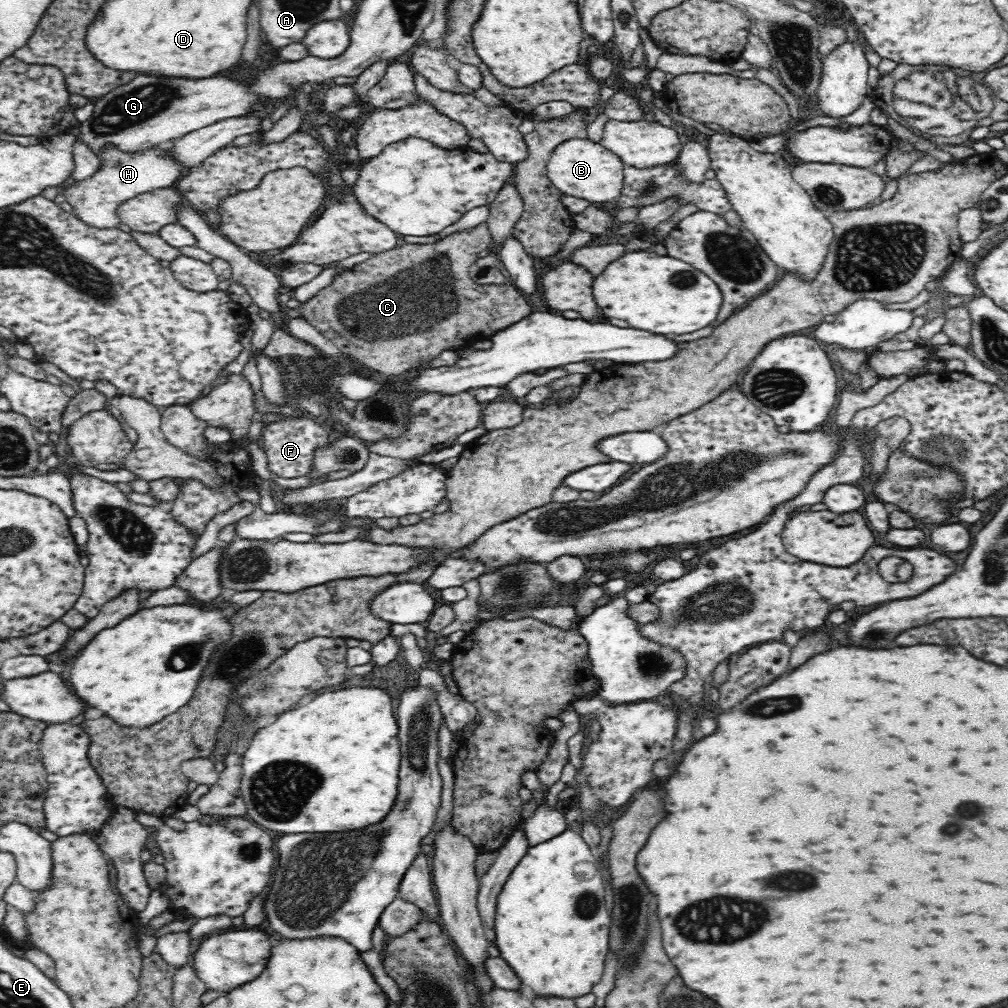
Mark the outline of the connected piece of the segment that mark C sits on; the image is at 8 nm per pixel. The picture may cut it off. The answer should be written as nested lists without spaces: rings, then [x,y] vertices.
[[[482,222],[474,228],[466,228],[460,232],[452,232],[448,236],[444,236],[432,244],[399,244],[391,251],[378,253],[364,260],[356,266],[346,269],[343,273],[334,277],[330,285],[318,291],[316,295],[300,304],[301,316],[306,319],[314,328],[328,338],[344,355],[350,355],[360,365],[366,365],[374,372],[383,374],[384,376],[400,376],[404,372],[410,370],[418,370],[424,368],[426,364],[430,364],[430,360],[438,354],[442,354],[446,350],[456,350],[469,348],[472,344],[476,344],[483,339],[489,339],[494,336],[497,331],[512,326],[512,324],[520,322],[529,314],[532,314],[532,306],[528,304],[524,294],[516,288],[511,282],[507,284],[476,284],[469,275],[469,266],[478,260],[478,253],[487,249],[493,242],[487,222]]]

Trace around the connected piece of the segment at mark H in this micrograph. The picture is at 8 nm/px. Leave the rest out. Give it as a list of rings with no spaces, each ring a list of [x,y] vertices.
[[[104,144],[104,150],[96,154],[100,159],[100,170],[94,176],[65,185],[60,192],[72,205],[74,215],[88,226],[100,229],[116,227],[120,204],[156,189],[174,187],[175,182],[187,172],[188,168],[183,168],[181,162],[165,152],[164,146],[154,146],[142,152],[122,152],[113,144]]]

